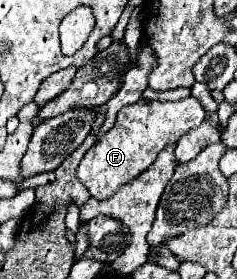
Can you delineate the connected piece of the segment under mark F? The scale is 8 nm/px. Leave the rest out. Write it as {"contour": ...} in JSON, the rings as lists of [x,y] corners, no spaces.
{"contour":[[[195,96],[179,102],[139,100],[137,104],[129,104],[117,112],[117,122],[113,124],[113,128],[87,150],[87,154],[79,162],[77,178],[85,184],[93,198],[107,200],[121,186],[143,174],[165,146],[177,144],[185,132],[197,128],[205,120],[205,116],[207,112]]]}

